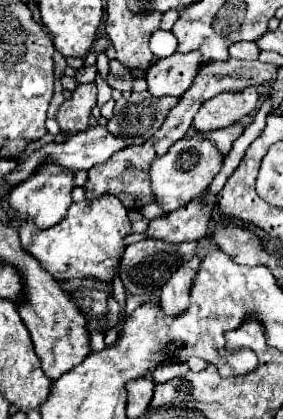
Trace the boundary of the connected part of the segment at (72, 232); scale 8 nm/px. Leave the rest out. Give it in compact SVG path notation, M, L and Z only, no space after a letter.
M105 194L105 198L73 202L67 216L47 228L41 230L33 224L33 218L27 218L21 228L21 244L23 248L39 260L39 264L59 282L67 278L99 278L113 280L117 272L117 264L123 254L123 238L131 234L131 224L127 218L127 208L119 202L119 198Z

